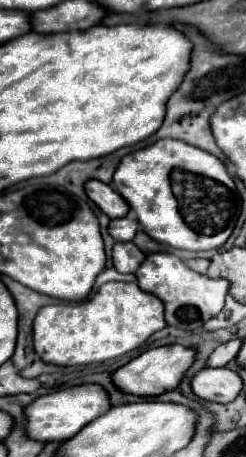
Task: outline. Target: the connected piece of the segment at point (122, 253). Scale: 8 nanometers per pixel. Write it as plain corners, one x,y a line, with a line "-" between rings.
114,243
112,261
114,269
120,273
136,273
146,255
134,243

